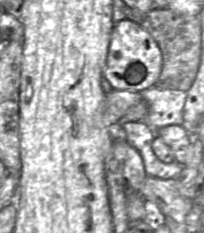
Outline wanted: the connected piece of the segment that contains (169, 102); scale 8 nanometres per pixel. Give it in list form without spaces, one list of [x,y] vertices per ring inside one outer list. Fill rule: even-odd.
[[[151,86],[140,92],[148,105],[143,121],[149,128],[183,124],[183,109],[187,93],[157,89]]]

